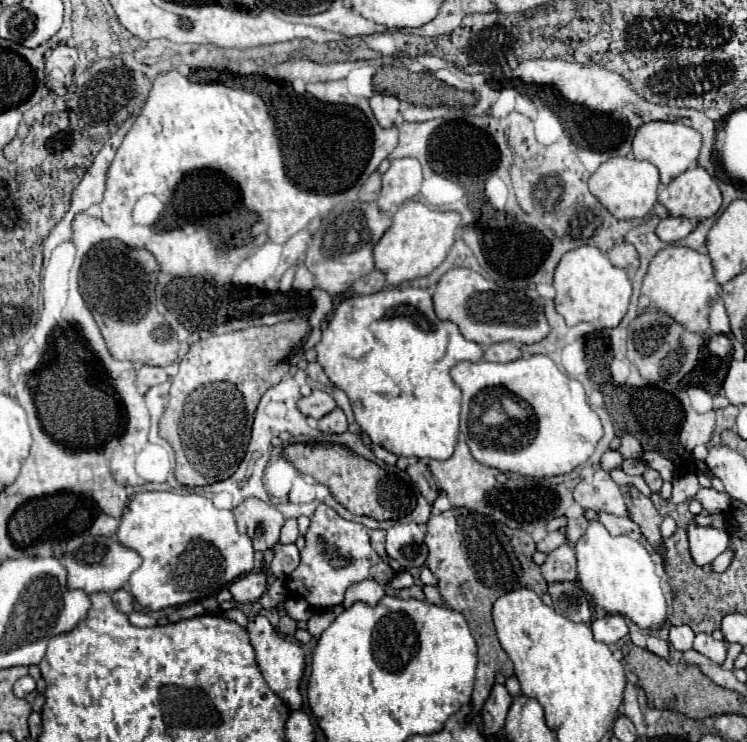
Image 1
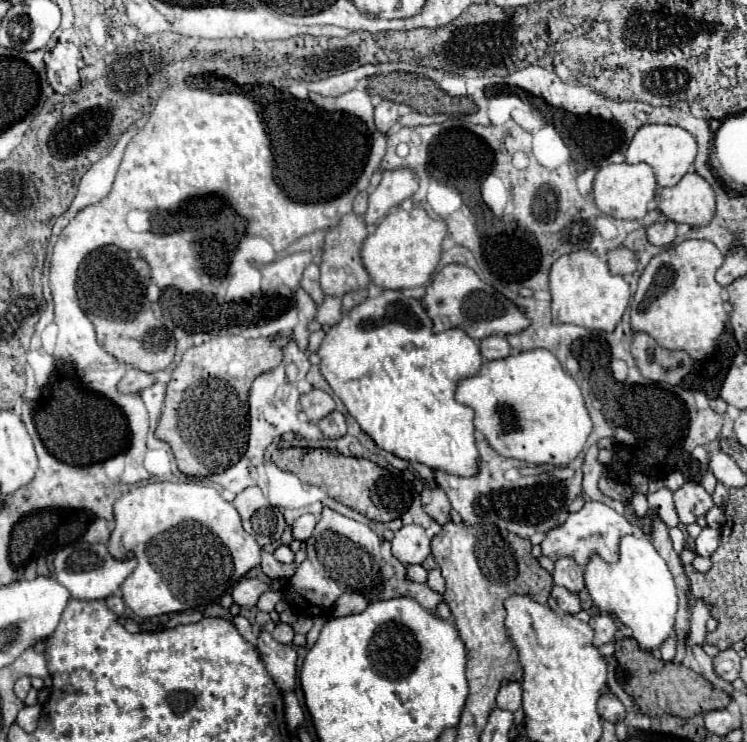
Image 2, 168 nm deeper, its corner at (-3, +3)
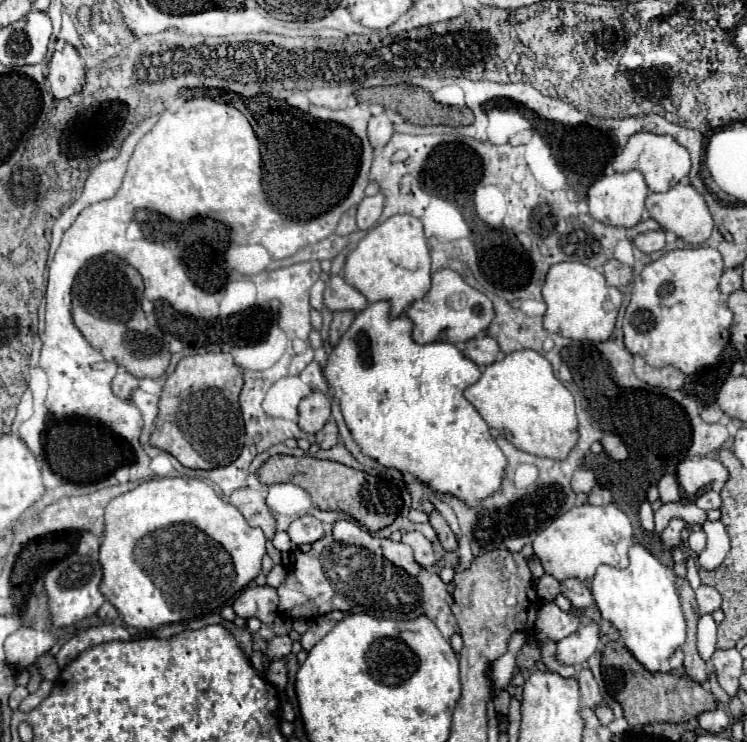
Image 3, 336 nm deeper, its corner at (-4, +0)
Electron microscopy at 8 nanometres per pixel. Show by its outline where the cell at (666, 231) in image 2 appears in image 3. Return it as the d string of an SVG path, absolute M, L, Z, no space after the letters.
M648 231L648 233L642 233L634 239L634 245L644 251L644 253L654 253L654 251L660 251L664 249L666 241L664 241L664 231Z

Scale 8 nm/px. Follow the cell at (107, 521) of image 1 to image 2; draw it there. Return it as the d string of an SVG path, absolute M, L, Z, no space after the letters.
M97 518L89 530L85 532L85 540L87 542L107 542L111 536L111 528L109 528L109 522L103 520L103 518Z

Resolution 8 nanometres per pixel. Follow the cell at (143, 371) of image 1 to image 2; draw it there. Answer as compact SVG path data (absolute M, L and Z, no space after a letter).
M127 368L127 374L123 376L123 380L119 382L119 392L129 394L129 392L141 392L143 388L151 386L155 382L155 374L137 370L137 368Z

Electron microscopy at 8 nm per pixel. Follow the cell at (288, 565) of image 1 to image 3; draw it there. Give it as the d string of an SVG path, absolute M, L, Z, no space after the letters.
M274 565L270 575L268 575L268 585L270 587L280 587L286 581L286 569L282 565Z

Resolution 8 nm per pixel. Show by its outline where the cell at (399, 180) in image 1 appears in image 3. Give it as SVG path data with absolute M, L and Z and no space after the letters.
M378 193L374 197L366 197L360 205L358 205L358 211L356 211L356 223L358 223L358 229L366 231L370 227L376 225L376 221L380 219L382 215L382 209L384 209L384 195Z

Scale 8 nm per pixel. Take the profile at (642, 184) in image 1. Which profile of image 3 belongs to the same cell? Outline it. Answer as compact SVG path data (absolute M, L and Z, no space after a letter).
M628 171L628 173L614 173L614 175L604 175L594 185L588 189L588 213L612 227L634 227L640 223L642 213L644 213L644 201L648 197L648 187L644 183L644 177L638 171Z

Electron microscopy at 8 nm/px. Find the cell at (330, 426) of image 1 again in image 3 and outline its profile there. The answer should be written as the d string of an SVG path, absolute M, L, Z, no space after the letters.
M330 419L318 433L316 433L316 443L322 447L322 449L332 449L336 443L338 443L338 427L336 427L336 421Z

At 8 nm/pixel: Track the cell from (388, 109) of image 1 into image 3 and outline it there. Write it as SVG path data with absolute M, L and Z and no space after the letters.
M384 113L368 121L368 139L376 151L380 151L390 141L392 133L394 133L394 125Z

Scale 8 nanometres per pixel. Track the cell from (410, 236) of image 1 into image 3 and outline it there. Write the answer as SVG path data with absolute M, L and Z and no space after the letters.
M394 215L370 229L356 249L348 253L344 279L358 289L368 303L388 301L390 317L400 317L408 305L422 299L430 287L430 247L420 219L412 215Z

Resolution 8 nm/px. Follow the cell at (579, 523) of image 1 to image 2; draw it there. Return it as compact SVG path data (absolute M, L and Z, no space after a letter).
M589 500L583 504L579 512L569 514L563 526L553 528L547 534L547 538L541 542L541 550L543 550L543 556L549 556L551 560L557 560L559 556L573 556L579 566L587 564L591 552L597 552L607 562L615 562L619 538L625 534L633 534L633 526L627 522L625 516L619 516L613 508L609 508L603 502Z

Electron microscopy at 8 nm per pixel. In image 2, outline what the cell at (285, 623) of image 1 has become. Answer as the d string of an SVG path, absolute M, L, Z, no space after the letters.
M279 622L279 624L275 626L275 630L273 630L275 640L279 640L279 642L283 642L283 644L291 644L293 634L295 634L293 628L291 628L289 624L283 624L283 622Z

